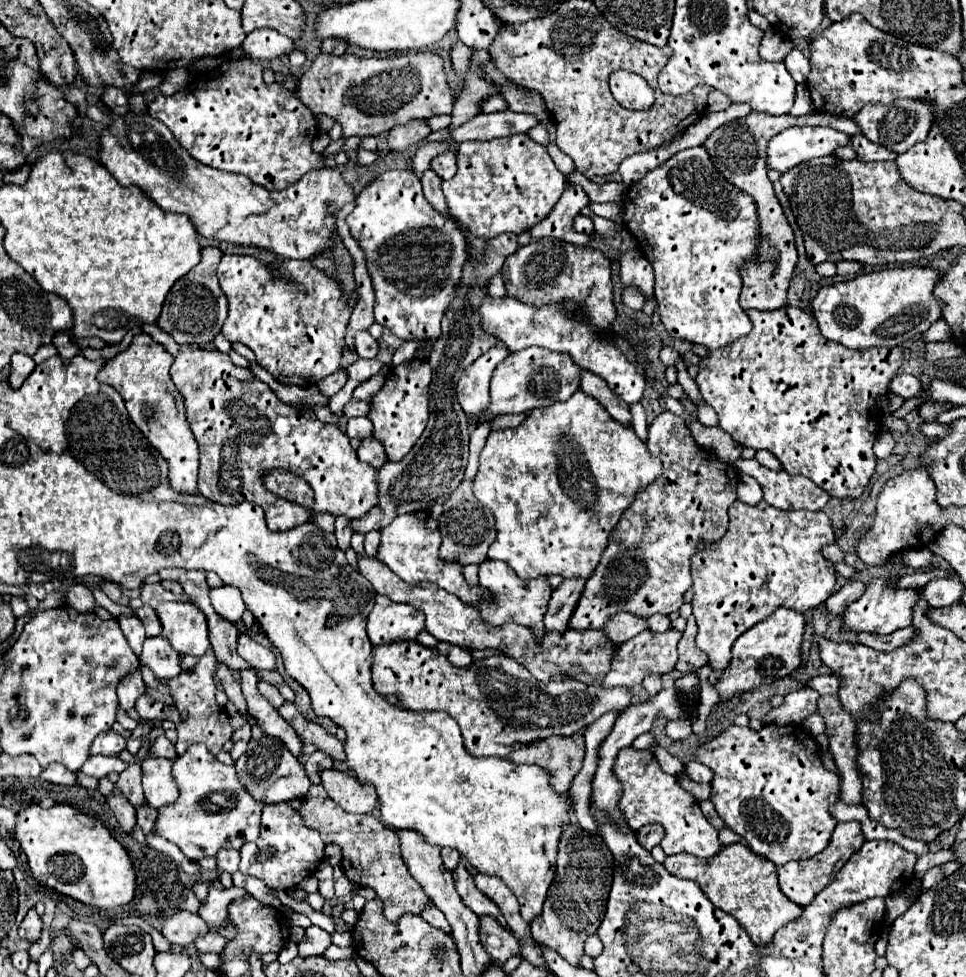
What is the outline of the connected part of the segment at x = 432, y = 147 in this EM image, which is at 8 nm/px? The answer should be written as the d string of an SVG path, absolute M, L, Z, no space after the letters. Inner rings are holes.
M429 141L429 143L423 143L413 155L413 171L415 173L427 171L433 157L437 157L439 153L445 153L447 149L455 149L455 147L457 147L455 141Z

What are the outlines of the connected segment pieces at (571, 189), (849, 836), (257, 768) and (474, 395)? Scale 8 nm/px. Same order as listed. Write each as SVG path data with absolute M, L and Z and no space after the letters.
M569 185L565 187L563 195L559 197L559 201L555 203L553 211L539 221L537 225L533 225L529 229L531 239L539 239L539 237L557 237L563 241L569 241L573 245L589 245L589 237L581 235L573 229L571 221L573 217L579 215L579 211L589 203L589 197L583 193L583 189L579 185Z
M849 821L849 823L837 823L829 845L815 857L811 859L799 859L799 861L789 861L787 865L779 867L779 887L781 891L795 901L797 905L809 905L813 901L813 897L833 881L833 877L841 871L841 867L847 863L847 859L863 845L865 837L859 829L857 821Z
M263 735L259 741L251 739L247 753L235 761L235 769L237 769L237 777L241 785L247 791L251 791L257 801L265 801L265 803L301 799L311 787L309 777L305 775L303 763L279 739L269 737L269 735Z
M497 345L489 349L479 361L471 363L471 369L463 373L457 385L457 399L465 411L467 417L479 417L483 409L489 405L489 381L495 371L495 367L509 355L509 349L503 349L503 345Z

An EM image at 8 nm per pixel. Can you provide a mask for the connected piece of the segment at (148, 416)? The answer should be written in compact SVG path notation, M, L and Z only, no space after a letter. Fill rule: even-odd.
M137 333L131 345L117 353L107 365L97 373L101 383L109 383L125 399L131 421L141 429L141 433L151 441L151 445L165 457L169 463L169 485L173 491L183 495L197 495L197 467L199 467L199 449L197 441L185 419L185 405L179 391L169 377L169 367L173 357L155 343L151 335Z

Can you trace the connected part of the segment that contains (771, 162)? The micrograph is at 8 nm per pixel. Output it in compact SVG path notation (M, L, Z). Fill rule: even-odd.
M791 127L769 141L767 165L785 173L803 161L833 155L849 141L847 133L831 127Z

